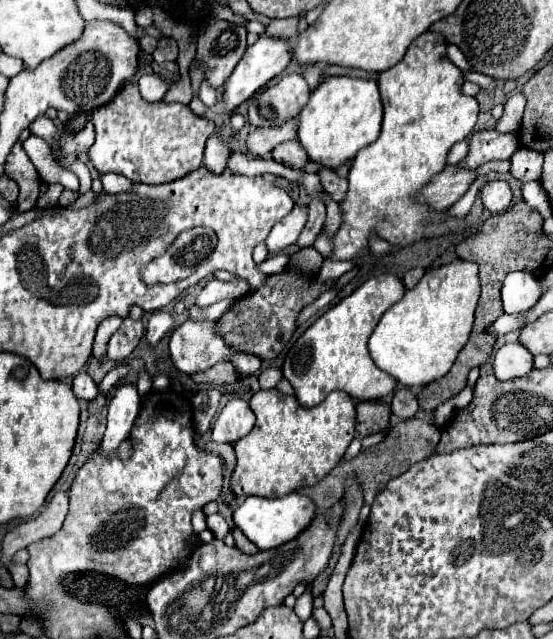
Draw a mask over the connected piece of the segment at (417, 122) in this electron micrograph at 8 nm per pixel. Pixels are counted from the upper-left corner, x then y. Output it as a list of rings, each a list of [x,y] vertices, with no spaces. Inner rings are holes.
[[[427,31],[409,45],[405,57],[395,67],[379,73],[377,83],[379,83],[383,111],[385,111],[383,129],[377,143],[365,147],[365,151],[359,151],[357,159],[353,159],[351,163],[351,171],[347,177],[349,189],[343,201],[339,201],[343,223],[333,235],[333,251],[327,257],[329,261],[353,261],[357,257],[363,257],[365,253],[369,253],[371,233],[377,233],[381,239],[389,241],[391,245],[407,247],[413,243],[413,239],[417,241],[417,239],[445,235],[445,225],[447,225],[447,233],[457,233],[467,227],[467,217],[453,217],[453,215],[447,215],[447,211],[439,213],[427,203],[419,201],[421,189],[437,173],[445,169],[449,149],[473,131],[477,123],[477,115],[479,115],[479,105],[475,97],[465,97],[461,93],[463,75],[445,57],[445,47],[447,43],[445,39],[441,39],[441,35],[433,35],[431,31]],[[433,215],[441,215],[443,219],[433,221]]]

